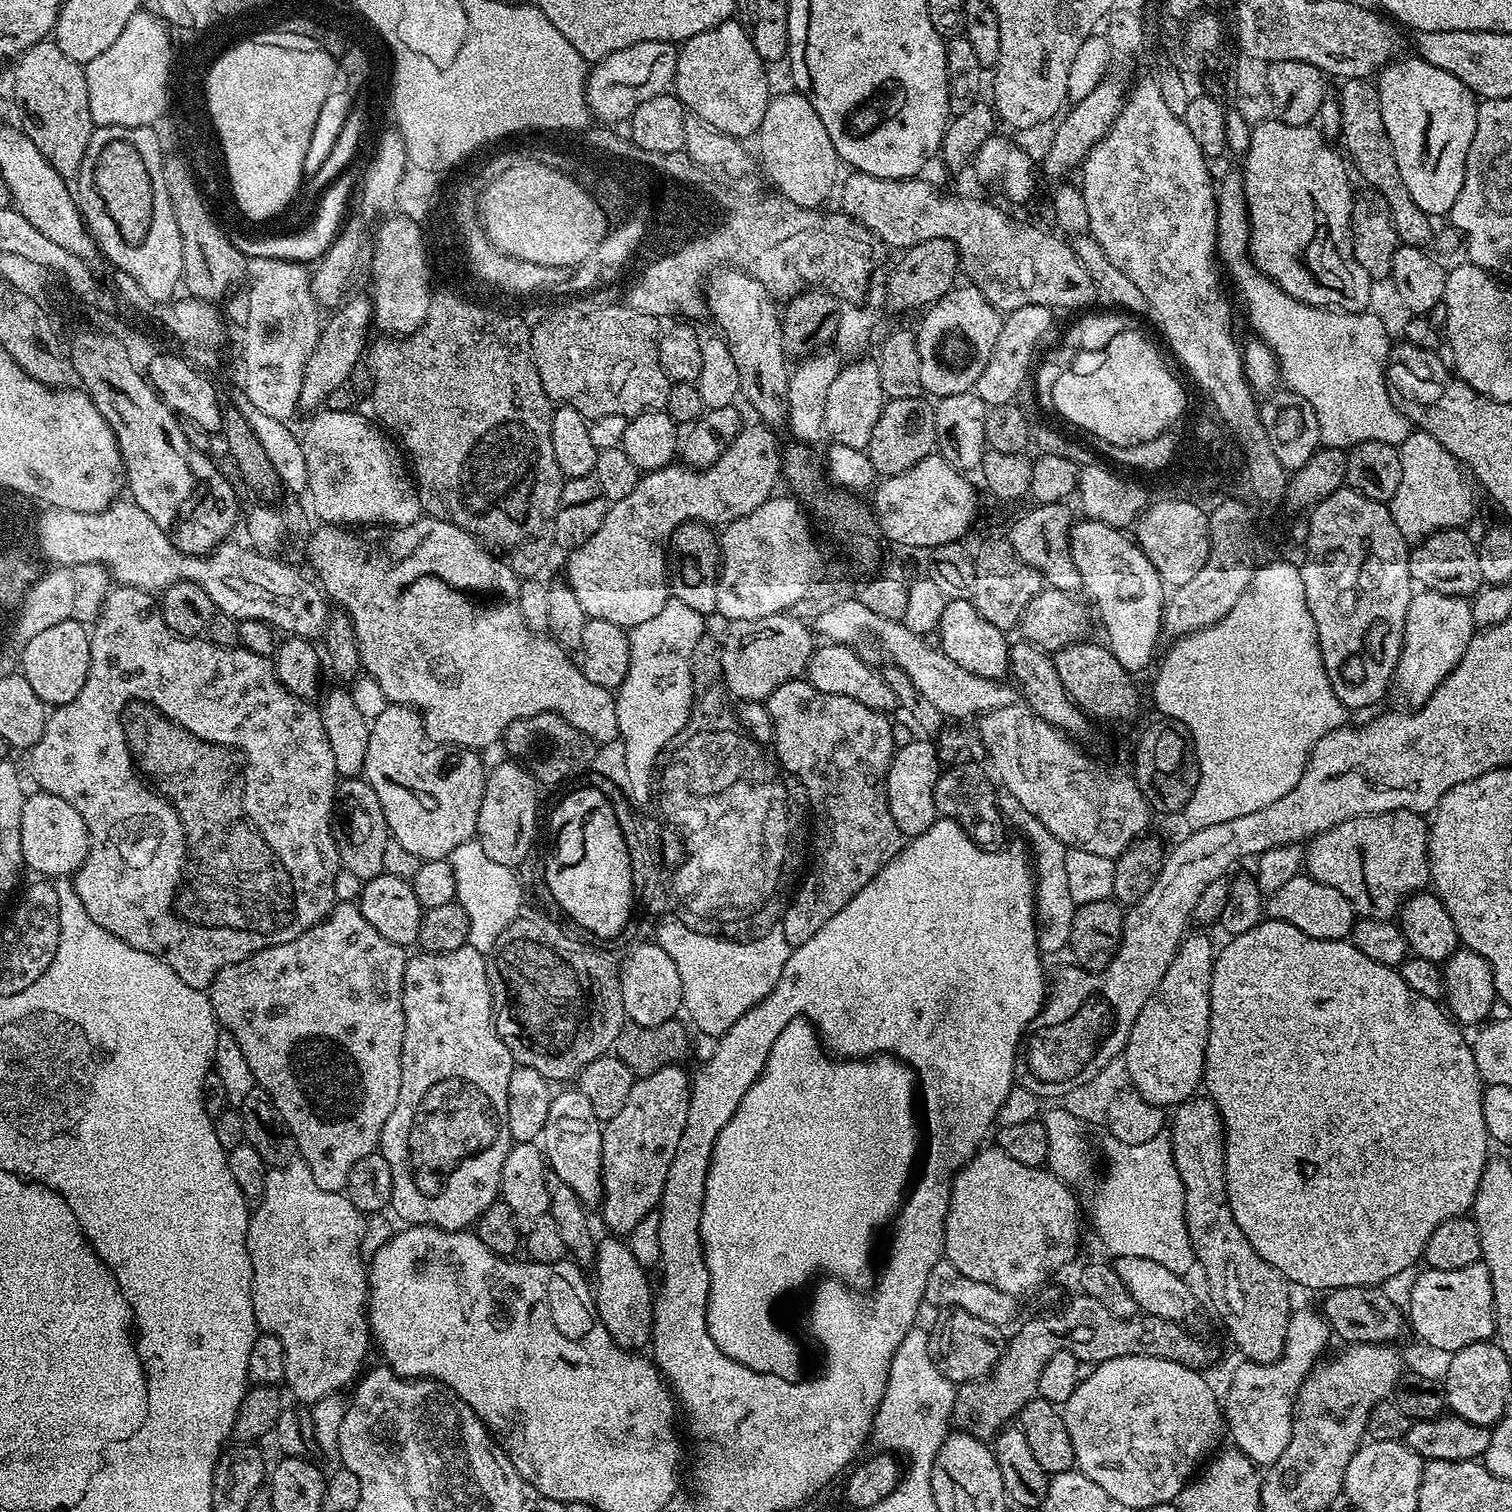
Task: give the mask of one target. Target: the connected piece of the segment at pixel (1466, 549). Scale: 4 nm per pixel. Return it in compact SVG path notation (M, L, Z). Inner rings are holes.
M1461 527L1440 529L1409 551L1408 565L1413 583L1432 592L1465 598L1474 596L1482 589L1484 579L1479 569L1479 549L1475 539L1472 540L1464 531Z

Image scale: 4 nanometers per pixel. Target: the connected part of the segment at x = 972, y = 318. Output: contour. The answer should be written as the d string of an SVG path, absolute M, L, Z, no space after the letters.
M954 286L941 300L931 305L923 313L925 316L920 328L915 329L918 371L922 376L924 392L932 398L973 391L978 374L982 374L990 354L994 352L994 342L998 342L1001 313L986 302L977 288L960 287Z

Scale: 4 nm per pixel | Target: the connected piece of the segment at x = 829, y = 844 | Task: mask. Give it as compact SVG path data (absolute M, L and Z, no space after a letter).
M807 679L791 680L782 686L778 686L778 690L774 690L768 695L766 703L770 712L770 722L774 722L771 747L773 749L776 748L776 752L774 751L775 759L779 761L779 765L783 768L784 772L789 777L795 778L801 787L804 788L804 793L807 796L807 807L816 815L816 845L810 848L810 856L812 859L810 871L812 870L812 873L809 874L808 872L799 881L798 887L795 889L791 900L788 901L784 915L780 917L778 923L782 934L786 938L789 949L793 949L802 946L802 942L814 938L814 934L818 934L818 930L822 930L822 926L826 926L826 922L830 922L830 918L834 918L834 914L838 914L838 910L842 910L842 906L849 904L858 894L858 890L862 890L862 886L866 886L871 882L878 874L878 870L882 870L882 866L889 864L900 853L901 848L904 847L906 837L904 833L898 830L898 826L890 814L888 791L886 790L888 767L897 748L892 737L893 721L888 721L883 716L883 711L880 708L862 706L862 702L854 702L854 698L846 698L838 694L826 694L822 690L815 688L812 684L809 684Z

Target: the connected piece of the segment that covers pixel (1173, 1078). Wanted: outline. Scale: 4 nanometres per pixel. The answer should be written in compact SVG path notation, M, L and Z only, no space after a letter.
M1194 932L1181 940L1180 949L1170 962L1170 970L1166 970L1166 974L1162 974L1162 982L1158 982L1158 990L1154 990L1146 1006L1142 1006L1138 1018L1134 1018L1134 1026L1122 1053L1122 1061L1128 1067L1128 1076L1132 1079L1131 1087L1139 1096L1146 1098L1146 1102L1162 1109L1193 1099L1197 1095L1196 1087L1199 1089L1204 1079L1204 1059L1210 1030L1210 982L1214 948L1212 952L1210 937Z

